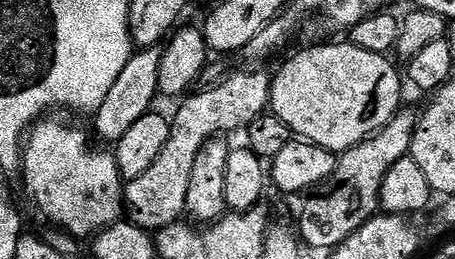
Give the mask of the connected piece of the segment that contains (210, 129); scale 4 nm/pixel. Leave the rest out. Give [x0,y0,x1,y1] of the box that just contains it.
[124,70,273,232]

